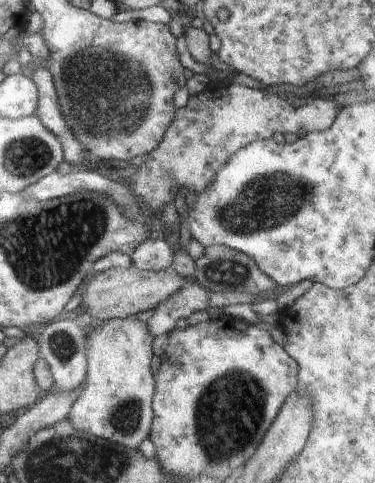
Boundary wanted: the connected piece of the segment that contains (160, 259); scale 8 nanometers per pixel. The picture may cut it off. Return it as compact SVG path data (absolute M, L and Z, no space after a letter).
M162 237L144 240L132 253L133 265L141 270L168 271L173 265L173 247Z

